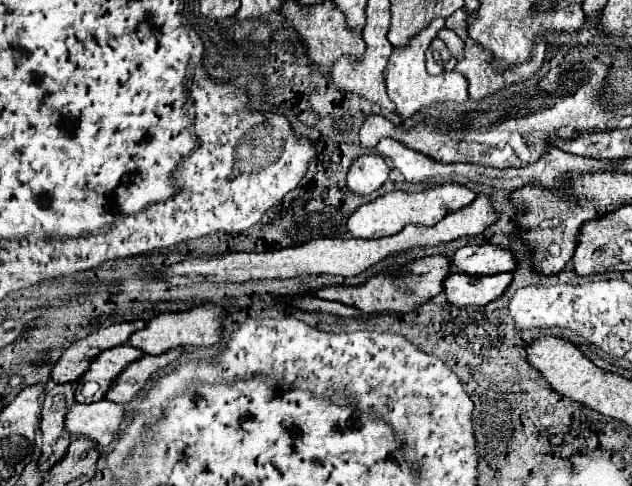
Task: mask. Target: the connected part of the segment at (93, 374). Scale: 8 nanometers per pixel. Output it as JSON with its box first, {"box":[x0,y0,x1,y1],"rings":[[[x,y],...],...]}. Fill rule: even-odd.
{"box":[81,345,143,403],"rings":[[[119,345],[113,349],[107,349],[103,353],[99,353],[95,357],[95,361],[91,361],[89,369],[83,373],[81,381],[97,381],[101,385],[101,389],[97,391],[97,395],[93,399],[85,399],[85,403],[89,401],[99,401],[103,399],[103,395],[107,393],[107,389],[111,387],[111,381],[127,367],[127,363],[131,363],[135,357],[143,357],[143,353],[139,353],[139,349],[131,349],[129,345]]]}

